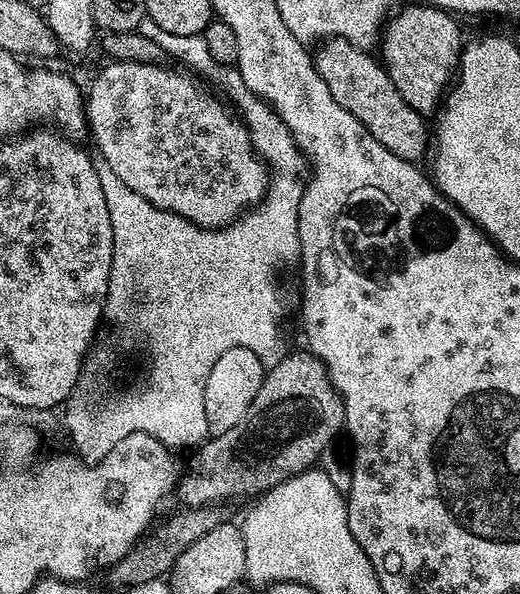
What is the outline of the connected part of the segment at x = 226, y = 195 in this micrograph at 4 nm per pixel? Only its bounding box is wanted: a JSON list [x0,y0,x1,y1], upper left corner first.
[84,61,270,229]

